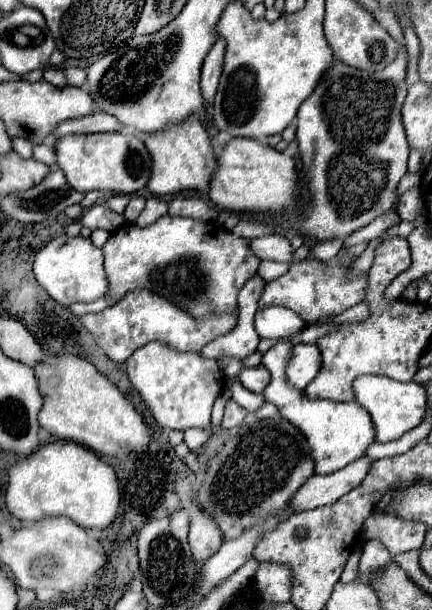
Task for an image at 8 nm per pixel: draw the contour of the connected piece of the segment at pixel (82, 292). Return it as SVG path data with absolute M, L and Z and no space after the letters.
M66 234L50 240L44 248L38 250L34 260L34 276L38 284L48 292L48 296L62 306L74 302L92 302L106 294L106 274L104 274L104 254L92 244L90 238L70 238Z

